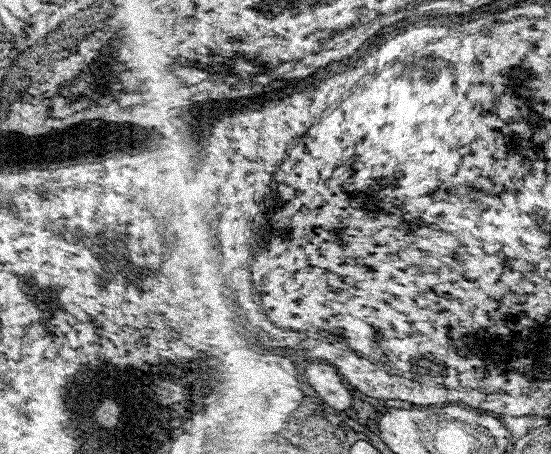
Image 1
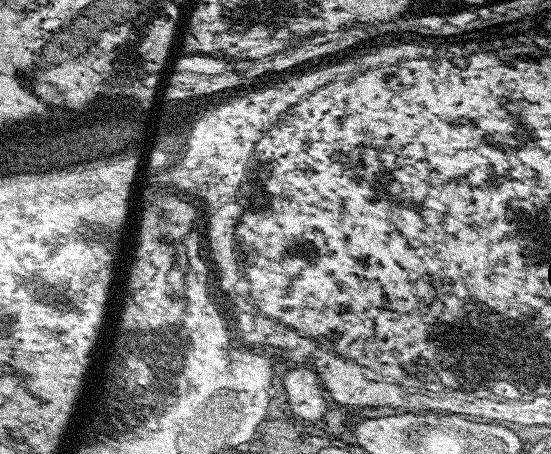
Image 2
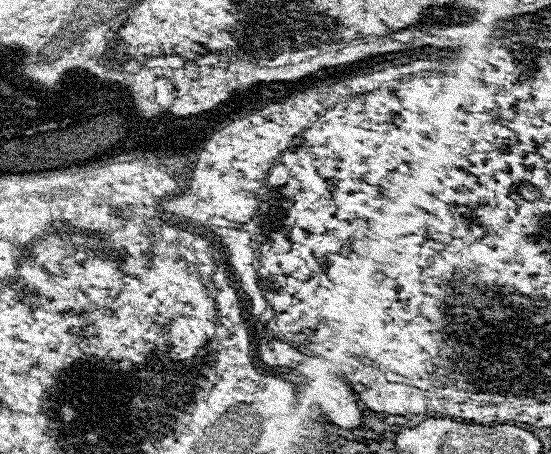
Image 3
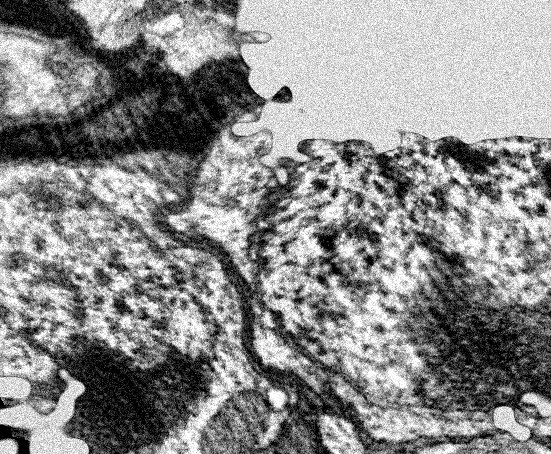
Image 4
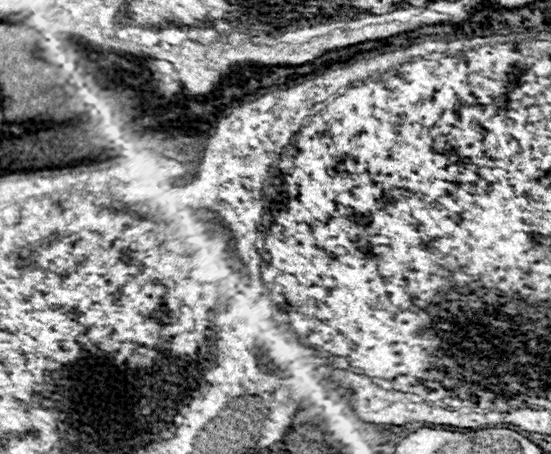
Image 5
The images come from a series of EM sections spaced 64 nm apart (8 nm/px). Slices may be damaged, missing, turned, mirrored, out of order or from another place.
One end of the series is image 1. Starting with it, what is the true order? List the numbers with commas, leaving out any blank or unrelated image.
1, 2, 3, 5, 4

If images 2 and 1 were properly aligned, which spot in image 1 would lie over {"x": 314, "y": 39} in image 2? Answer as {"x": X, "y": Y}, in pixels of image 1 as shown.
{"x": 331, "y": 40}

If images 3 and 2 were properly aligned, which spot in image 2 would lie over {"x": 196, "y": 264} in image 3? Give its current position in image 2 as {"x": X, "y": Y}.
{"x": 171, "y": 237}

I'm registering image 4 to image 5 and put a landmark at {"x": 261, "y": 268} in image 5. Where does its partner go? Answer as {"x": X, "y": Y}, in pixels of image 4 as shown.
{"x": 256, "y": 277}

